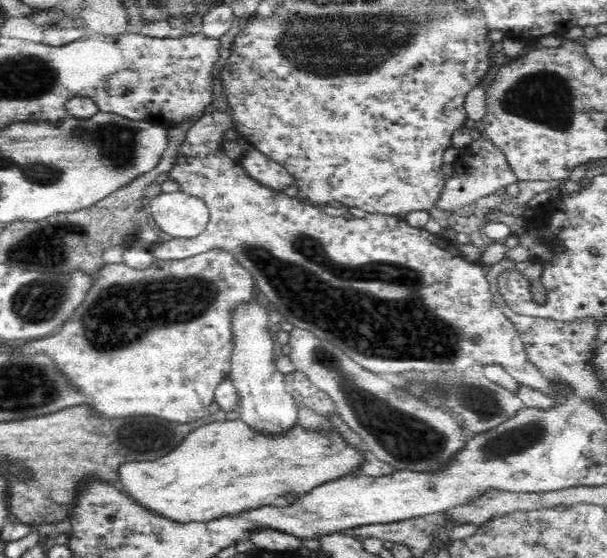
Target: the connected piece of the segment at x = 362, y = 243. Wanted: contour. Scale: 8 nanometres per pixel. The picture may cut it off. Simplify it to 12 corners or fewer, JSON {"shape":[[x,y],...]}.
{"shape":[[205,113],[170,180],[197,237],[373,372],[498,364],[558,396],[480,262],[398,215],[254,180]]}

